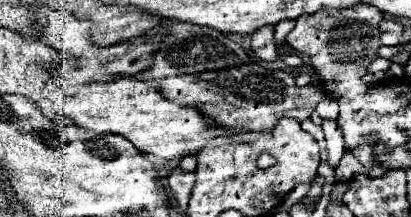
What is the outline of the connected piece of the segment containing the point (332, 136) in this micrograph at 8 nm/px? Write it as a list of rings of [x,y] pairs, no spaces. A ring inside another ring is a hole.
[[[324,119],[322,121],[322,131],[326,137],[326,145],[328,145],[328,165],[336,167],[338,161],[344,155],[344,139],[342,139],[342,131],[338,127],[336,121],[332,119]]]

